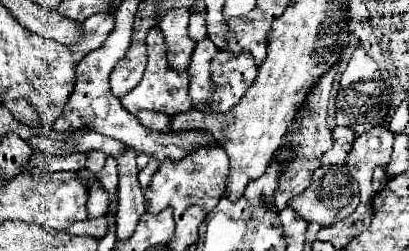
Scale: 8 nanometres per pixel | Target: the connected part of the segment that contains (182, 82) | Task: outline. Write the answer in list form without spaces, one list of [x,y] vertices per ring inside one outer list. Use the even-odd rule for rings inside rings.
[[[153,28],[149,32],[147,54],[149,54],[147,70],[145,70],[141,82],[129,94],[125,94],[121,98],[123,108],[131,114],[137,114],[139,110],[155,110],[155,112],[163,112],[167,116],[175,116],[175,114],[191,110],[193,100],[189,98],[189,76],[173,74],[173,70],[169,70],[169,64],[165,62],[165,38],[163,38],[161,30],[157,30],[157,28]]]

